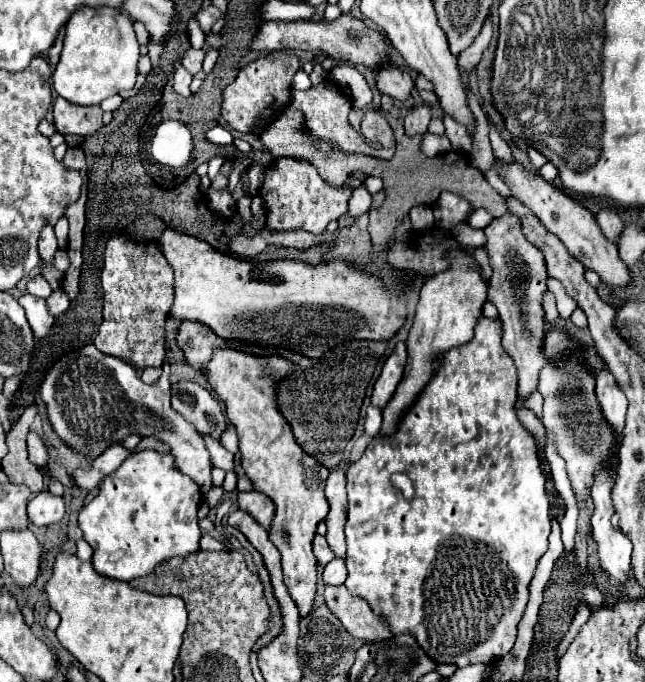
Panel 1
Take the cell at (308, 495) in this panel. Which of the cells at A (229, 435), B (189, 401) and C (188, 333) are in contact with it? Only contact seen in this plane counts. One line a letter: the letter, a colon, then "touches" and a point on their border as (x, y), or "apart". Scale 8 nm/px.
A: touches (236, 435)
B: touches (220, 405)
C: touches (210, 358)

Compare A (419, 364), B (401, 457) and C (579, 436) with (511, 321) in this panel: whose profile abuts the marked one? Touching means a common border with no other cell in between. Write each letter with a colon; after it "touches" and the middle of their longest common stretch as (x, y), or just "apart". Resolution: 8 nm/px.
A: touches (487, 290)
B: touches (510, 357)
C: touches (538, 375)

